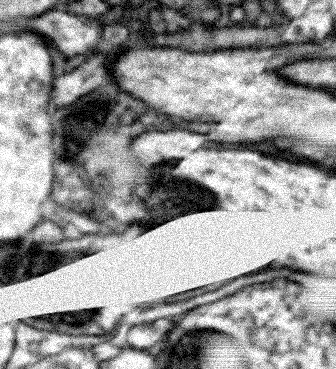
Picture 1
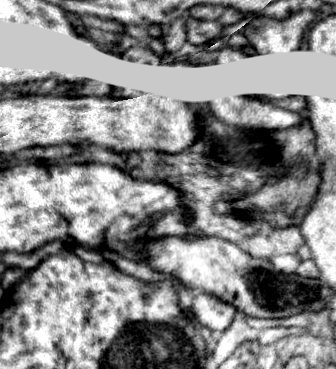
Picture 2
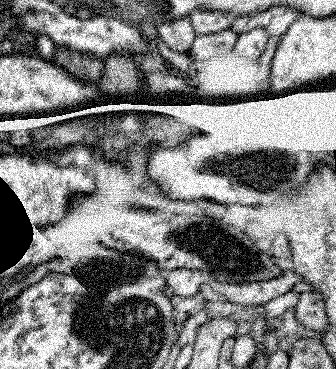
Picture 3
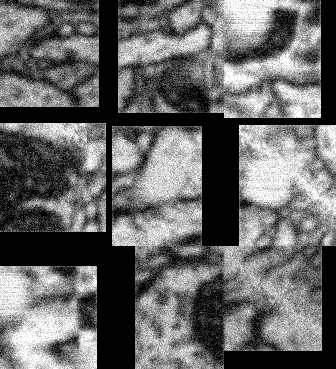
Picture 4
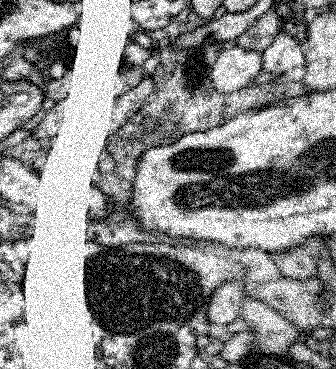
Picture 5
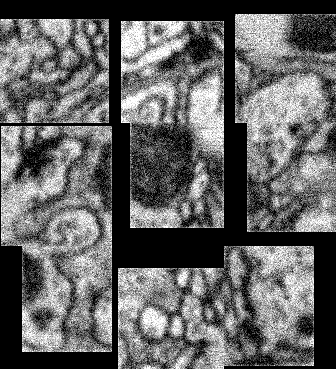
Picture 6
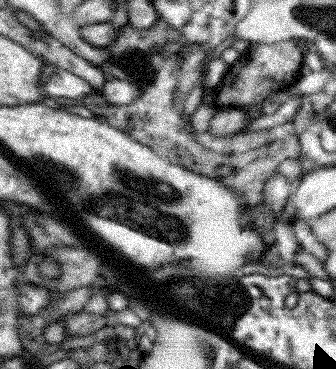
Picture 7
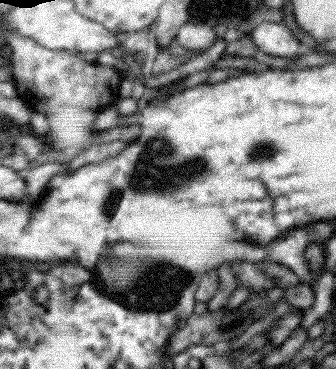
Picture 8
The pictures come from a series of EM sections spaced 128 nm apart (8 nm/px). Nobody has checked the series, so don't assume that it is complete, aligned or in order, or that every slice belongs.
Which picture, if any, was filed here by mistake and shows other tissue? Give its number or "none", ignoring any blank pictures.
6

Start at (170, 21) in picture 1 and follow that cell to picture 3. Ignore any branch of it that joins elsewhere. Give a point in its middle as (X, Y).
(124, 82)

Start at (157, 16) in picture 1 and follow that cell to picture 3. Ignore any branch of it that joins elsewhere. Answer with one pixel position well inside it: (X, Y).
(178, 37)

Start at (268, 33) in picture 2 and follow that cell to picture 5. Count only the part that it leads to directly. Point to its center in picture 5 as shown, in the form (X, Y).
(234, 70)

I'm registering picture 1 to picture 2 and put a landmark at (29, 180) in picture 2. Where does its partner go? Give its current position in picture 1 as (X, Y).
(305, 179)

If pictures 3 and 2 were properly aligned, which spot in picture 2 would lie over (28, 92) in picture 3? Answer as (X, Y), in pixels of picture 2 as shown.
(23, 117)

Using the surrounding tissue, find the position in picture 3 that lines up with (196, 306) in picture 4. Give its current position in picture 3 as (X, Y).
(67, 306)

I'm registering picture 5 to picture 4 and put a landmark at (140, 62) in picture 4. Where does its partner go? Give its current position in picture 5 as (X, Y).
(166, 60)

